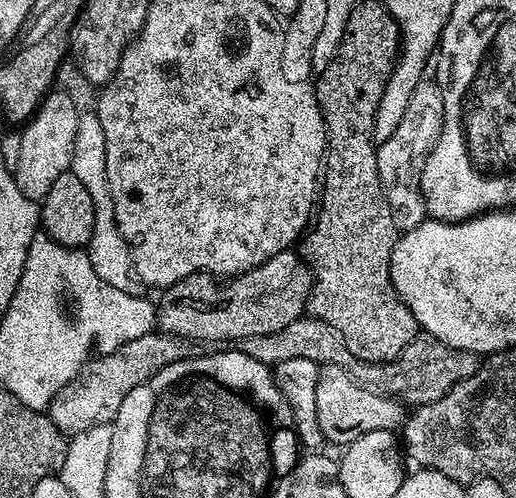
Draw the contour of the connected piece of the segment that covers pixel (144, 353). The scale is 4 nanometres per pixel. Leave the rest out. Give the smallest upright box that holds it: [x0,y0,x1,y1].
[46,332,222,435]

